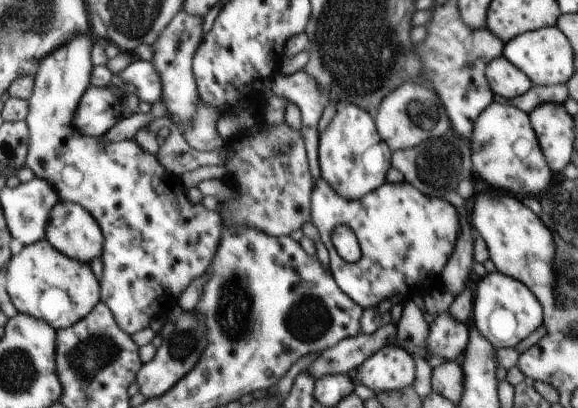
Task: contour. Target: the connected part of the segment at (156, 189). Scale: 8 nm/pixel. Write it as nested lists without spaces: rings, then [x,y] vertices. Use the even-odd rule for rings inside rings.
[[[78,34],[41,61],[28,99],[29,112],[25,122],[29,127],[29,148],[25,166],[34,172],[36,178],[49,181],[60,200],[85,206],[96,218],[105,238],[101,255],[102,303],[112,310],[117,324],[132,335],[146,329],[154,317],[164,319],[192,281],[204,276],[218,249],[223,219],[219,210],[208,210],[202,203],[190,203],[186,198],[186,178],[169,172],[155,155],[136,145],[134,138],[122,143],[104,142],[100,138],[83,136],[74,127],[73,119],[77,116],[82,96],[91,86],[90,73],[94,67],[90,61],[90,47],[92,43],[88,37]]]

